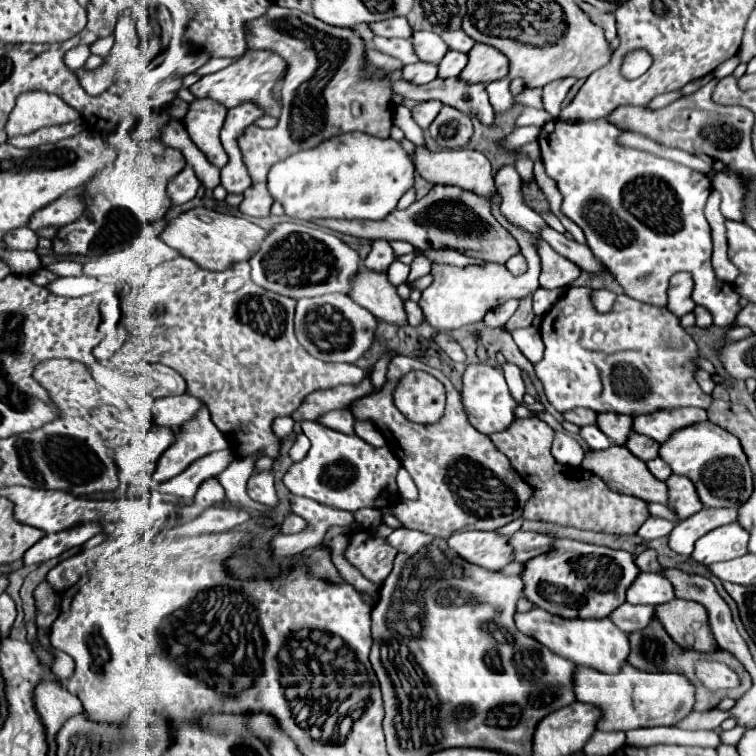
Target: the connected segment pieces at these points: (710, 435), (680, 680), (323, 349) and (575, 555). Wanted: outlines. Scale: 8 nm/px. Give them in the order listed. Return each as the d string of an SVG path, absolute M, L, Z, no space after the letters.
M700 422L674 432L660 446L660 458L670 464L674 474L684 474L694 482L702 504L708 508L738 508L752 494L752 470L740 442L712 422Z
M624 664L618 674L604 674L594 668L576 668L576 698L580 702L602 708L604 720L600 730L604 732L628 732L634 728L674 726L686 718L694 708L694 686L684 674L672 672L642 672Z
M324 294L316 298L300 298L294 318L298 342L324 362L356 362L372 344L376 318L360 308L348 294Z
M556 540L556 548L548 552L548 556L536 556L526 562L522 580L524 580L524 596L538 608L562 616L562 618L606 618L612 610L626 602L626 590L640 574L634 564L634 556L626 550L612 550L606 546L586 544L578 540Z

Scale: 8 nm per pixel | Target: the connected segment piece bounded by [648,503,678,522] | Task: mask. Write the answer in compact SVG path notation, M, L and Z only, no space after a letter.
M649 503L648 508L652 516L666 516L666 520L672 520L672 522L676 522L676 520L678 520L678 518L676 518L676 514L674 514L668 506L658 503Z

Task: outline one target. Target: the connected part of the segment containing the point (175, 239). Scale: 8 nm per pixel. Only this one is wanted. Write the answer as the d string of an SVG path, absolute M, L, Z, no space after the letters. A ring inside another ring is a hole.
M198 207L176 216L164 228L160 238L170 248L182 252L182 256L194 260L200 268L210 270L210 272L222 272L236 262L250 260L254 256L254 252L258 252L258 248L266 236L268 236L268 230L264 234L264 228L260 228L258 224L254 224L242 216Z

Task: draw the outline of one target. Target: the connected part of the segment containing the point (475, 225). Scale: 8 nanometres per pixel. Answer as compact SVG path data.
M436 184L424 198L410 204L406 210L394 210L388 214L388 218L370 222L370 220L336 220L336 218L324 218L324 220L310 220L318 226L330 228L340 234L350 234L356 238L368 238L368 240L404 240L412 244L418 250L428 248L452 248L462 252L464 256L478 258L484 262L496 262L504 264L510 256L520 252L518 242L512 236L512 242L508 242L508 230L500 226L500 222L492 216L492 200L488 196L478 196L474 192L456 188L456 186L442 186Z

